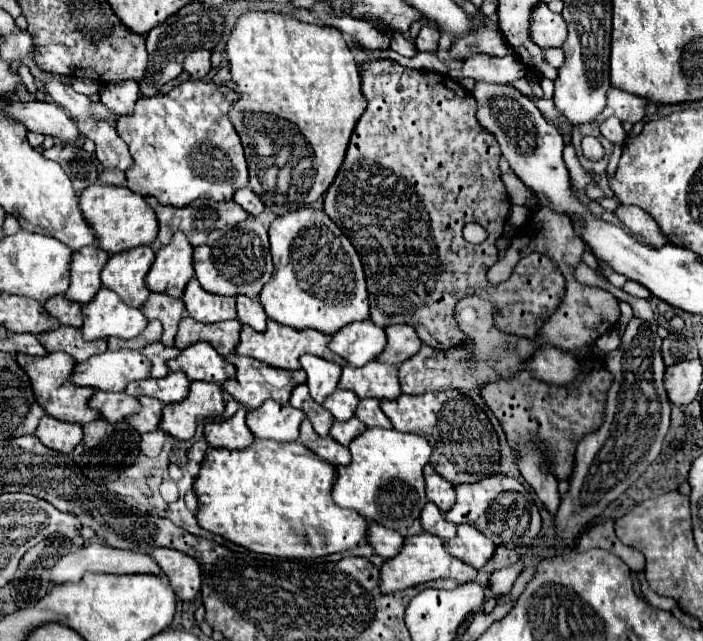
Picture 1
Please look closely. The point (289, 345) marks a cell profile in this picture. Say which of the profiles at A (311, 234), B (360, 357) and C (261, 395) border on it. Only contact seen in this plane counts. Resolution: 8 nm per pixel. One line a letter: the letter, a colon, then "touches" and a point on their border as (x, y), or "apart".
A: touches (299, 328)
B: touches (335, 352)
C: touches (265, 362)

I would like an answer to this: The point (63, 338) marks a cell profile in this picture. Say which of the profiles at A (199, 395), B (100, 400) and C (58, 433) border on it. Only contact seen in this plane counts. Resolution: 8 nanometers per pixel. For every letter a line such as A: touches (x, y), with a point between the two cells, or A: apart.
A: apart
B: apart
C: apart

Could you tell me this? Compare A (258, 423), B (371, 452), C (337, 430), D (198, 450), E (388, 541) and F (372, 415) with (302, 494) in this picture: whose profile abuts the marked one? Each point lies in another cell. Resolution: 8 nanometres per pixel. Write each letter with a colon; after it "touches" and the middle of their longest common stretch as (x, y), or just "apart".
A: touches (276, 440)
B: touches (342, 506)
C: apart
D: touches (205, 455)
E: touches (367, 529)
F: apart

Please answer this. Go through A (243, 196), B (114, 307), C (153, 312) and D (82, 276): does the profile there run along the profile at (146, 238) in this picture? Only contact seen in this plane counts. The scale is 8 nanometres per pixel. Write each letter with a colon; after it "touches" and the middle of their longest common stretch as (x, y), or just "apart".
A: apart
B: apart
C: apart
D: touches (103, 249)

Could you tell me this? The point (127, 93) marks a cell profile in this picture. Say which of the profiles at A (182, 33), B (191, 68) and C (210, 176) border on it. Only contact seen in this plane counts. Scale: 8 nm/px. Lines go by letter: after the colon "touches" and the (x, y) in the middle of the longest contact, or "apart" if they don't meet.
A: touches (139, 88)
B: apart
C: touches (134, 109)

